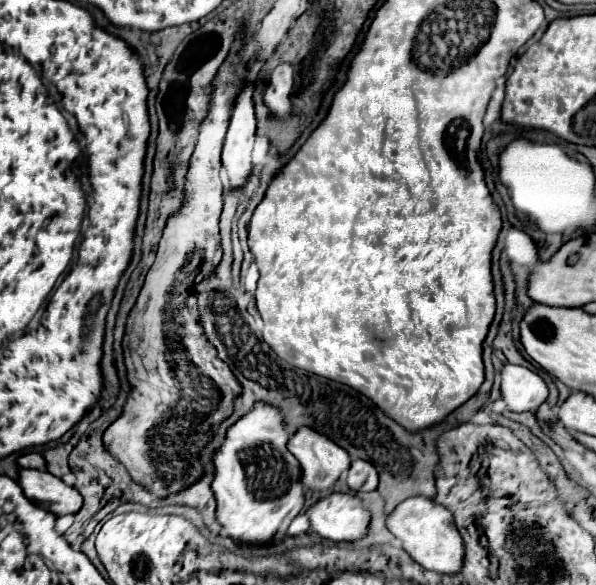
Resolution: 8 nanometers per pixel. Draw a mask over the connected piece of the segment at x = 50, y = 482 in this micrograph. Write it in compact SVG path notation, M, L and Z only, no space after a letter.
M20 468L18 480L26 498L56 516L76 514L78 508L82 508L80 492L46 470Z

